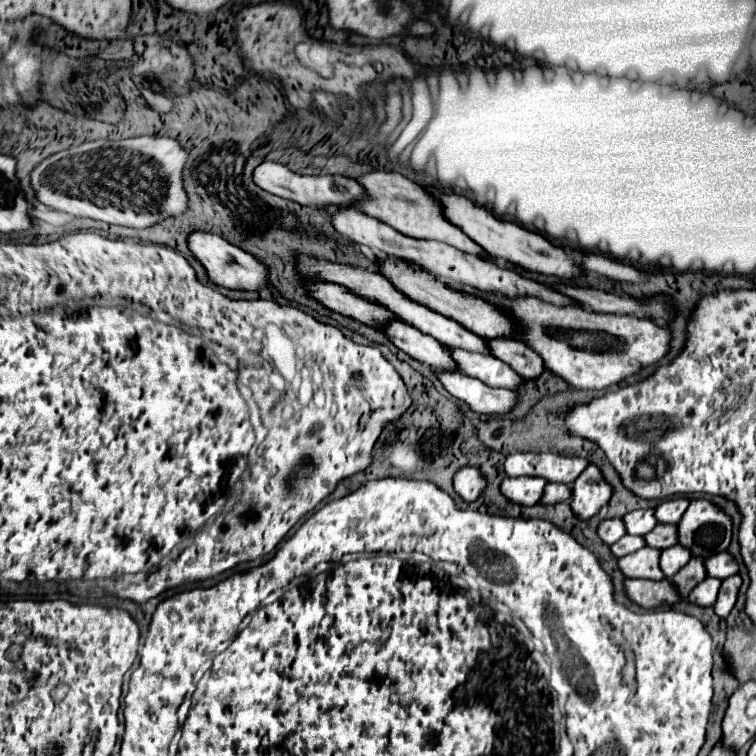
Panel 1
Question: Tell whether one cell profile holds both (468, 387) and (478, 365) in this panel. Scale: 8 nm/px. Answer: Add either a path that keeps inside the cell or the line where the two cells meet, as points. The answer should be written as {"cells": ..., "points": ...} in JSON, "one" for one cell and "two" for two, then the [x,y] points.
{"cells":"two","points":[[458,371],[464,372],[467,376],[471,376],[471,378],[478,378],[481,382],[492,387],[516,388]]}

